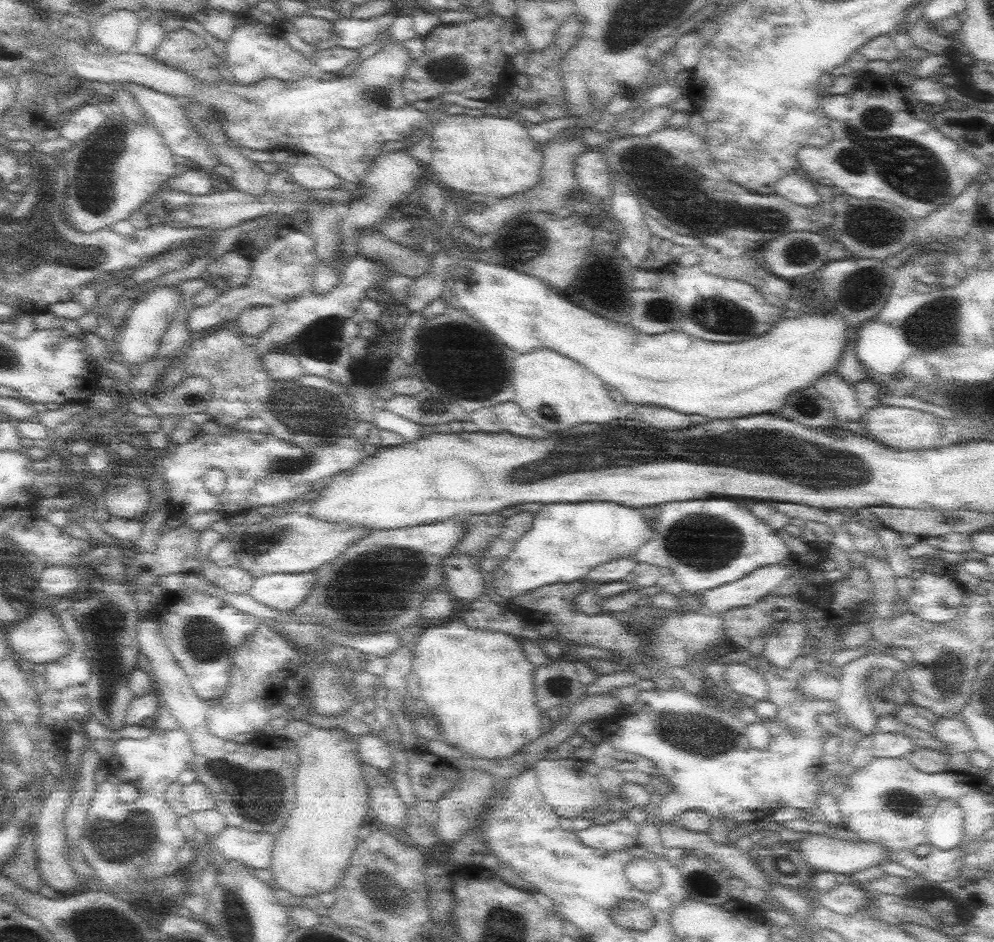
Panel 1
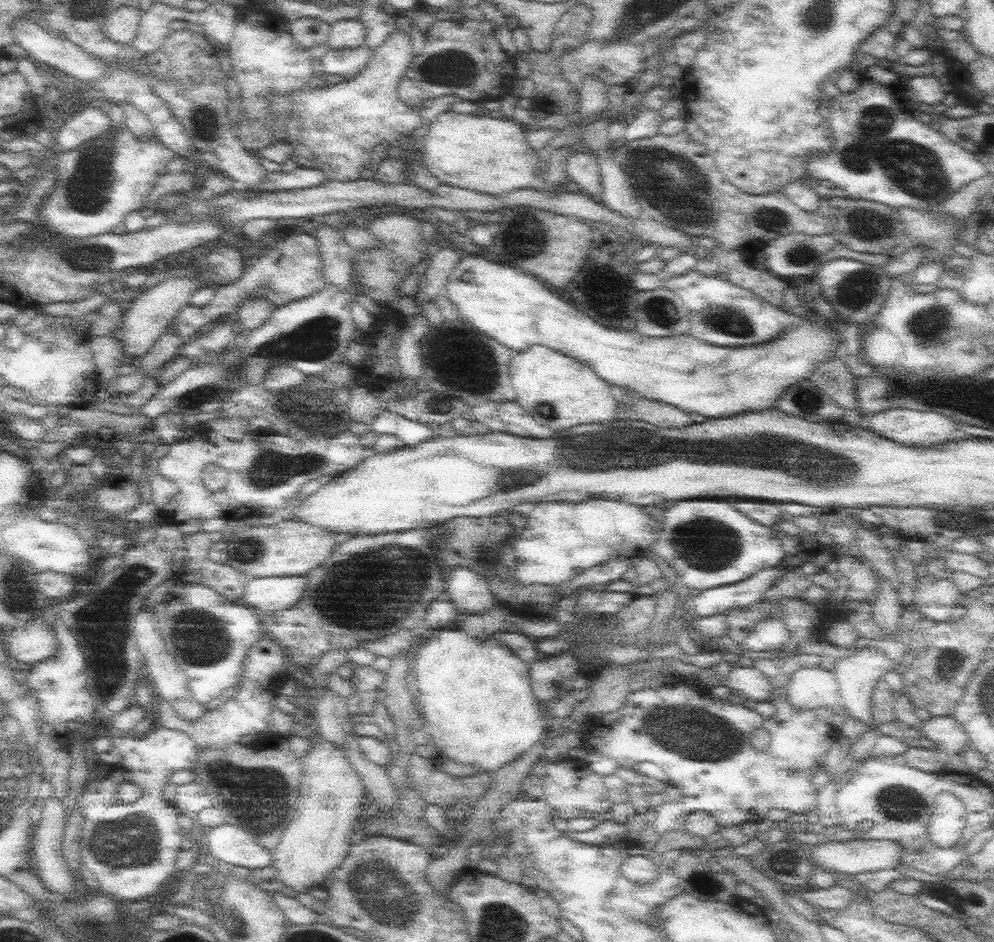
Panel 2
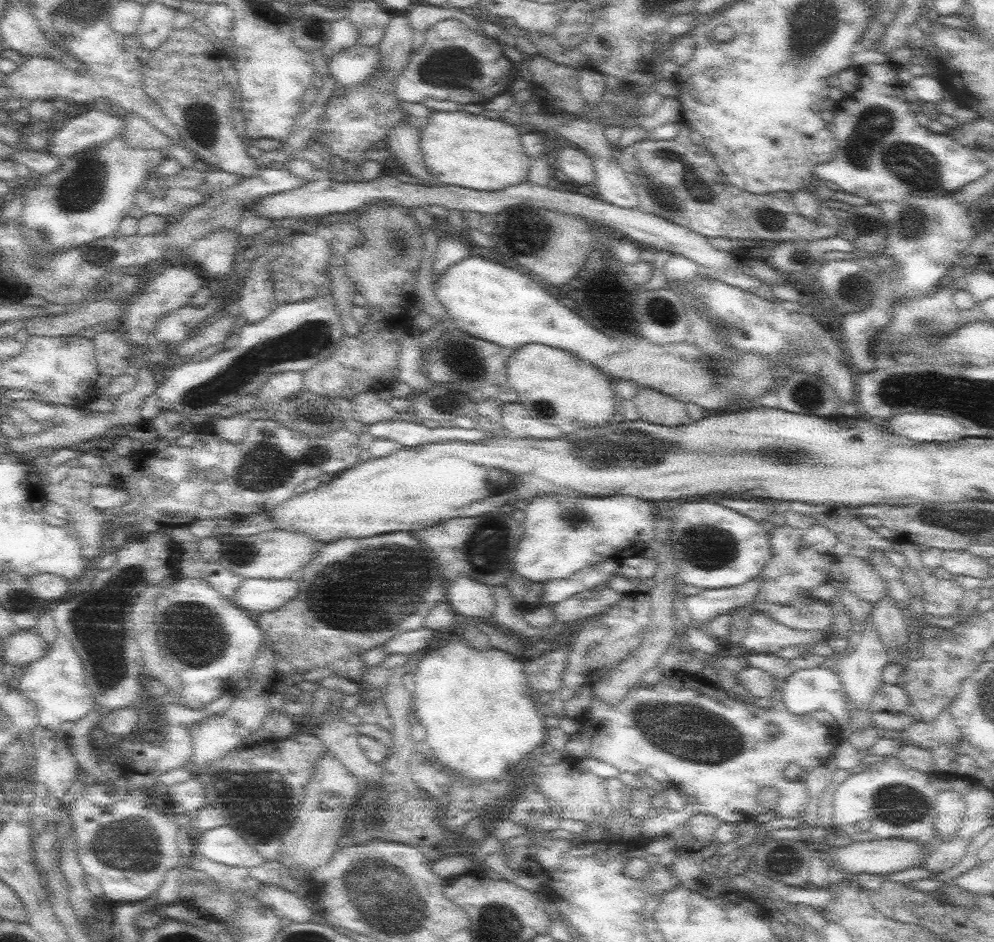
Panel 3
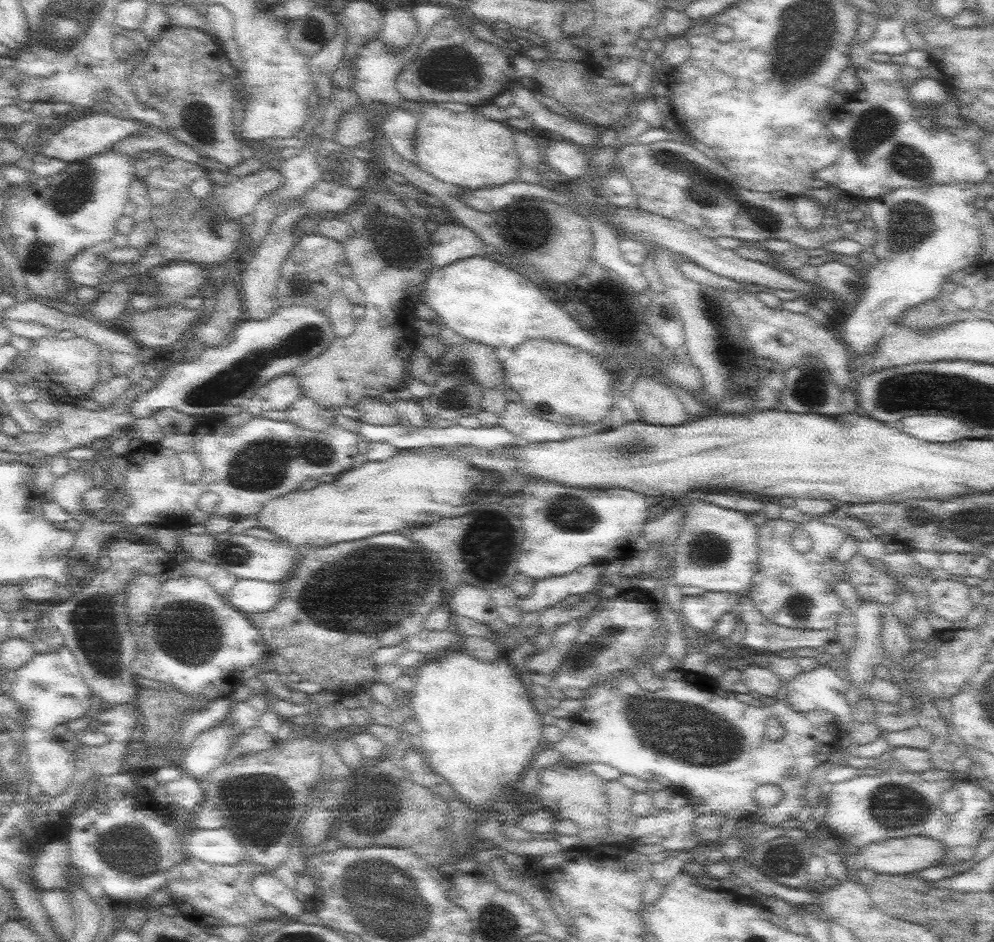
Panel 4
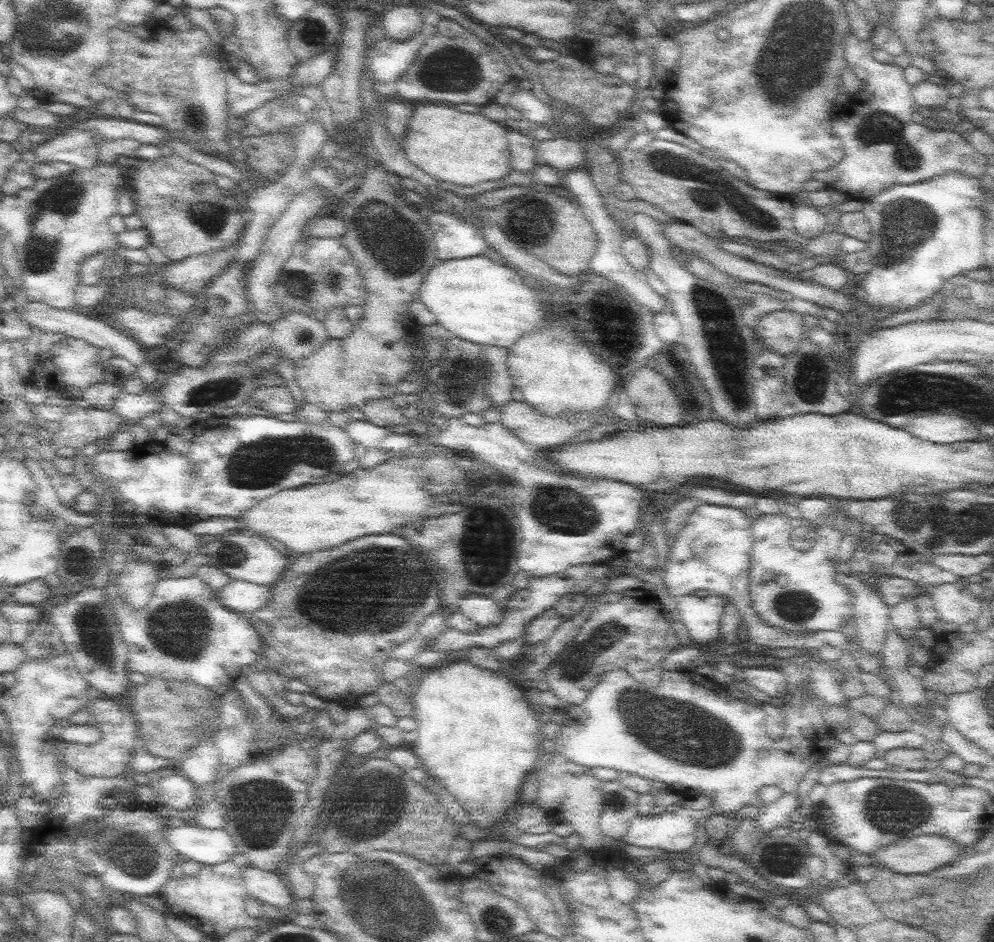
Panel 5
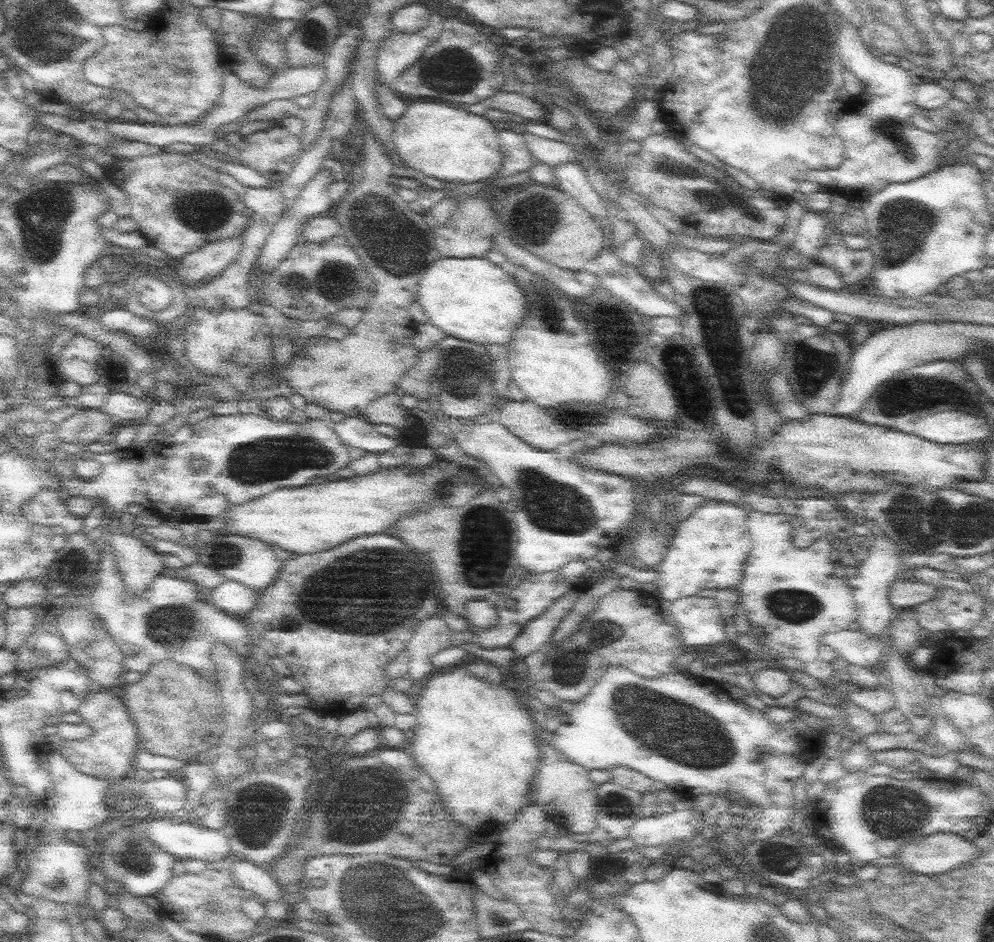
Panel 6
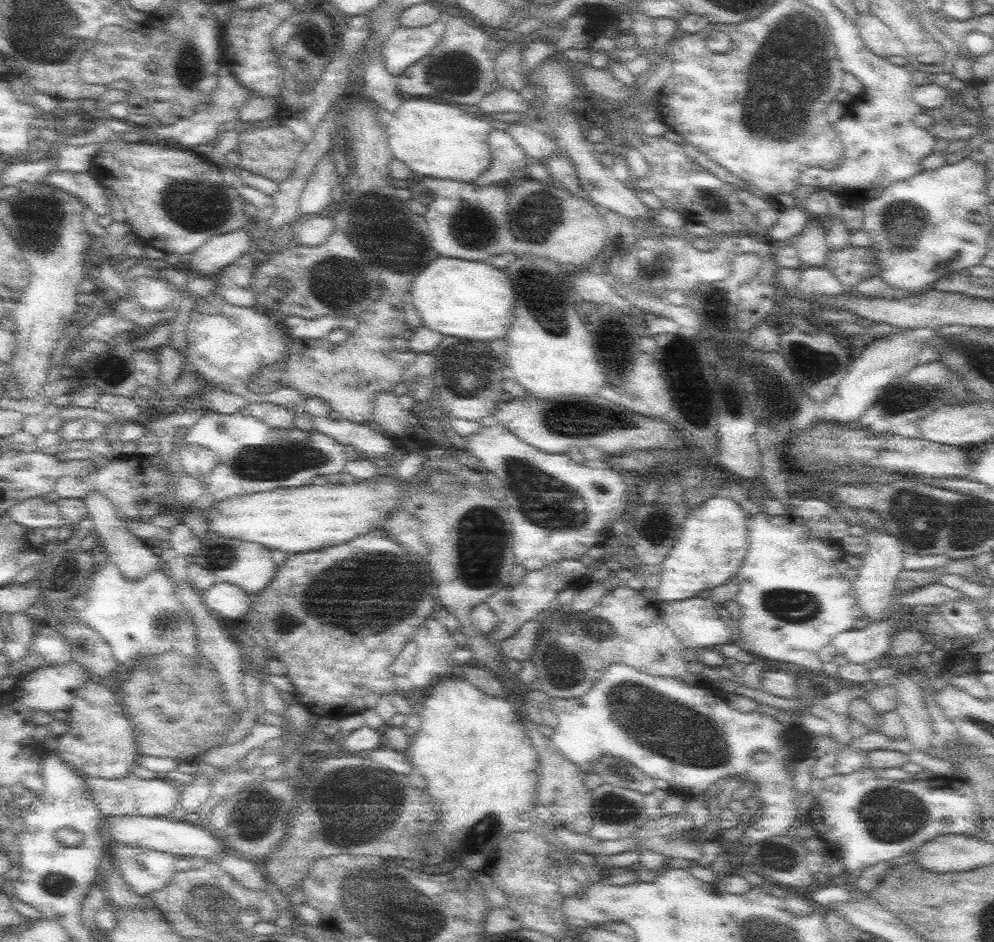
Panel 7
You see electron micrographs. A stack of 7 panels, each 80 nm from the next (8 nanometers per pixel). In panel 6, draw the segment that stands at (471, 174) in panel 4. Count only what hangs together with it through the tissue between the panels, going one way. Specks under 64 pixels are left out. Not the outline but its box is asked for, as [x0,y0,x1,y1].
[393,101,503,184]

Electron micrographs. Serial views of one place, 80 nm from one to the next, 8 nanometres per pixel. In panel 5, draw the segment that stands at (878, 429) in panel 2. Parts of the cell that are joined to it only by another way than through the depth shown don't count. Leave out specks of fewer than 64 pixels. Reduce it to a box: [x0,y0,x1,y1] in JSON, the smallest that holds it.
[907,414,978,444]

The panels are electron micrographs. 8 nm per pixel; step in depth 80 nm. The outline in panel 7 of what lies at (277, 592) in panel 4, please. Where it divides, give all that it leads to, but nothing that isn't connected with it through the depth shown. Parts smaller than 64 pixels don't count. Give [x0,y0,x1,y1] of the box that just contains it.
[202,583,254,618]

